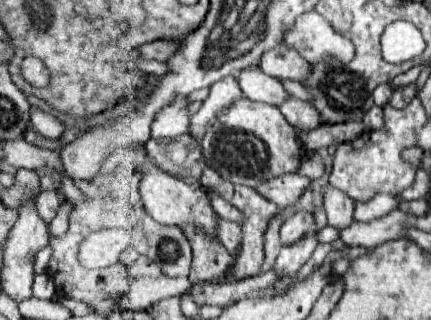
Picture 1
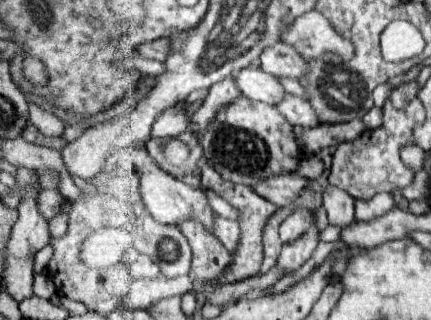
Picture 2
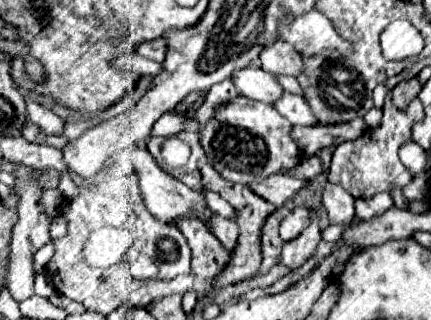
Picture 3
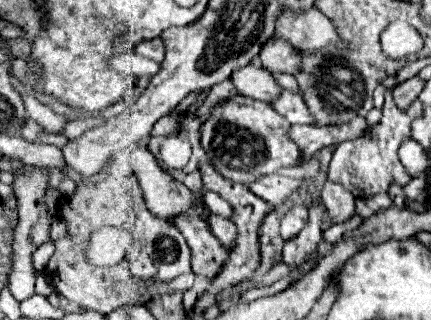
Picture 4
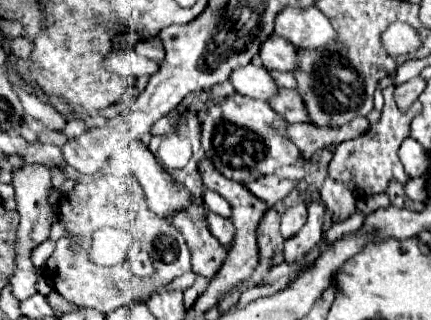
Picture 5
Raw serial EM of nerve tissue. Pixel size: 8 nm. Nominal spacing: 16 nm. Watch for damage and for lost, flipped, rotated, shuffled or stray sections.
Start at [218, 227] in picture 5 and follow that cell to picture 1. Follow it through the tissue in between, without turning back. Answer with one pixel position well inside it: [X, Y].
[229, 234]

